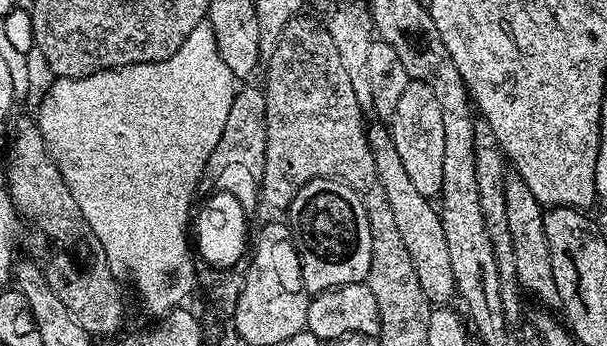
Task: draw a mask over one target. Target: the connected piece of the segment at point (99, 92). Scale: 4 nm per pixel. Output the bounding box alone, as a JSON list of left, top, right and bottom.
[37,23,237,318]

